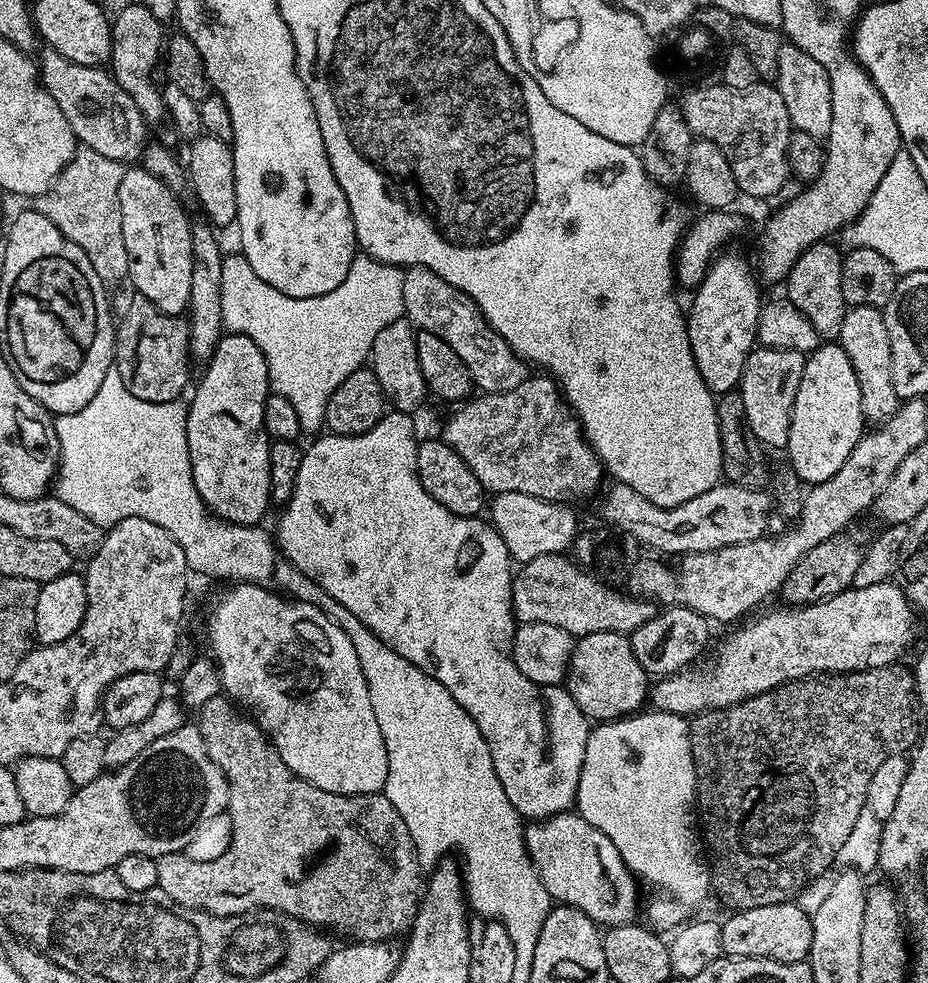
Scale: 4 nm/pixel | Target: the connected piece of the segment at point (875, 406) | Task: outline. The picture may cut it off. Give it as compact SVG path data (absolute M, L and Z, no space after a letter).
M870 306L849 307L842 318L842 330L838 343L842 350L846 350L846 358L850 358L850 362L858 374L865 421L883 422L890 419L902 401L894 390L890 334L886 330L883 311Z

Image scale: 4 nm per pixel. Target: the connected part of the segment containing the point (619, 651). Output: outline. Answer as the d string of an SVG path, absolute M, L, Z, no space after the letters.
M622 632L586 634L575 641L566 679L568 692L592 722L618 720L645 707L650 696L650 677L634 658L631 639Z

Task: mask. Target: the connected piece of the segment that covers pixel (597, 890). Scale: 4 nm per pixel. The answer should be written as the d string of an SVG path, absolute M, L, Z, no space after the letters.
M575 810L558 812L546 820L529 823L524 830L528 857L536 868L542 886L557 905L568 904L582 910L600 926L631 924L636 916L637 877L622 862L618 846Z

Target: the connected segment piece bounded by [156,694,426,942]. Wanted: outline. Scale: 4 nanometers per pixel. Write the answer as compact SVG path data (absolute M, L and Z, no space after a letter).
M219 694L210 698L198 709L198 715L200 715L198 727L206 742L206 750L212 761L224 772L224 777L228 783L228 807L226 811L232 823L230 847L226 850L226 854L222 854L222 858L214 858L214 862L194 862L183 854L159 857L156 860L156 865L158 866L158 886L160 889L166 894L170 894L170 898L174 898L174 902L178 902L182 906L209 912L215 916L237 916L253 910L285 912L287 916L293 916L295 920L300 920L309 926L329 924L334 931L345 932L348 938L356 942L368 940L388 942L393 939L391 936L401 935L400 937L403 937L411 929L416 912L420 908L420 898L426 880L422 875L414 838L410 838L410 830L406 830L406 822L402 822L402 814L398 814L398 810L394 810L394 802L390 802L390 798L386 798L383 791L362 794L361 796L343 796L342 794L334 794L330 790L322 790L311 784L310 781L298 778L290 770L290 766L286 766L286 762L282 762L278 750L265 736L264 731L259 728L256 721L241 714L237 705L227 695Z

